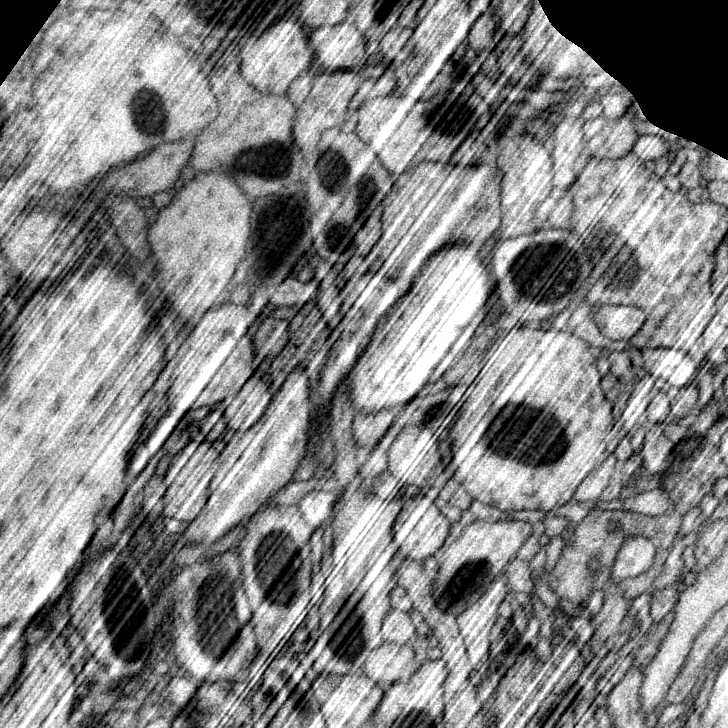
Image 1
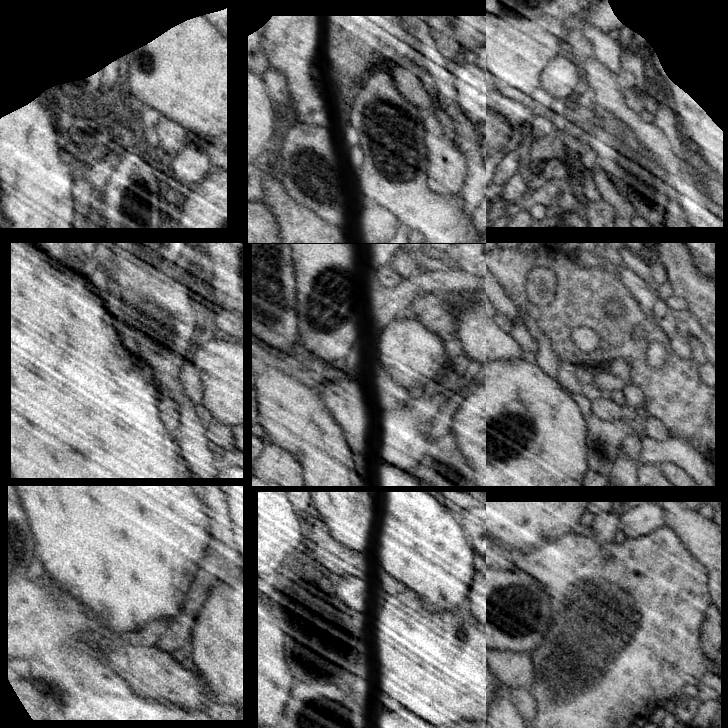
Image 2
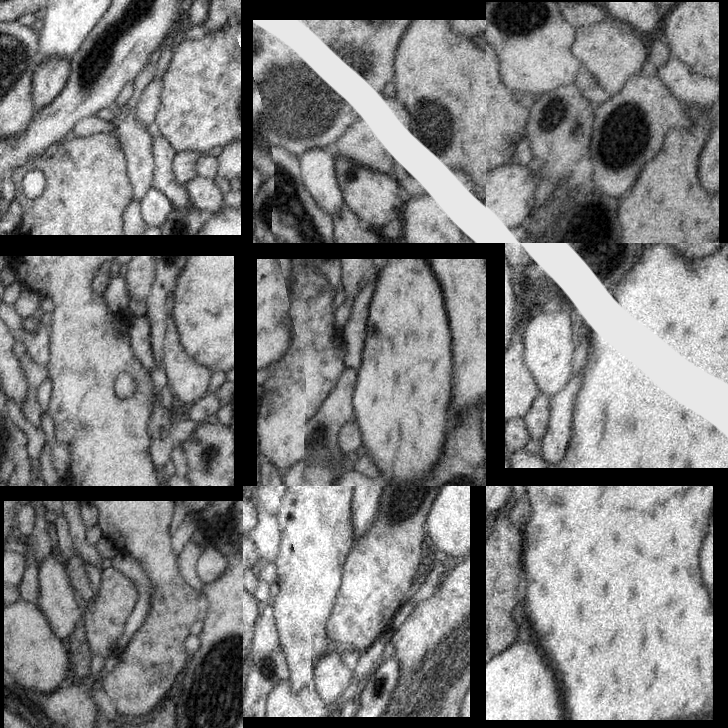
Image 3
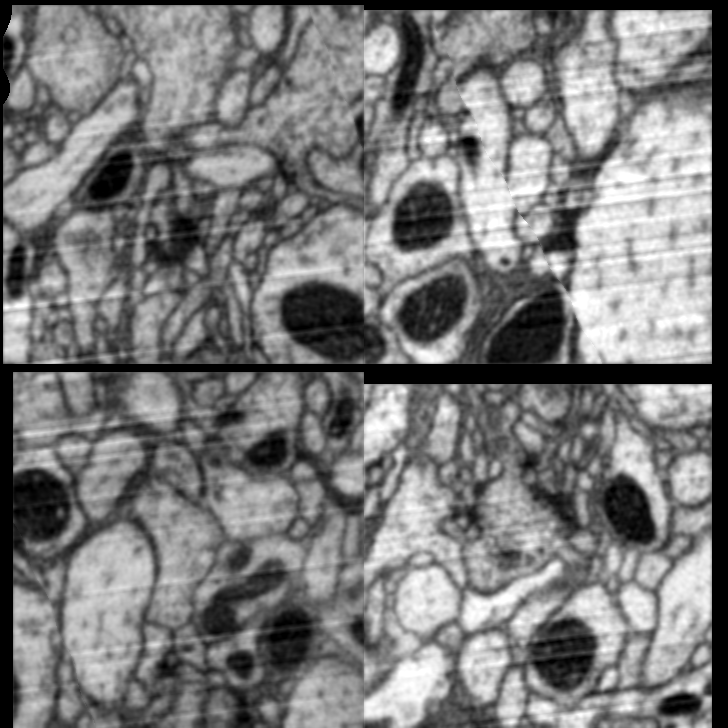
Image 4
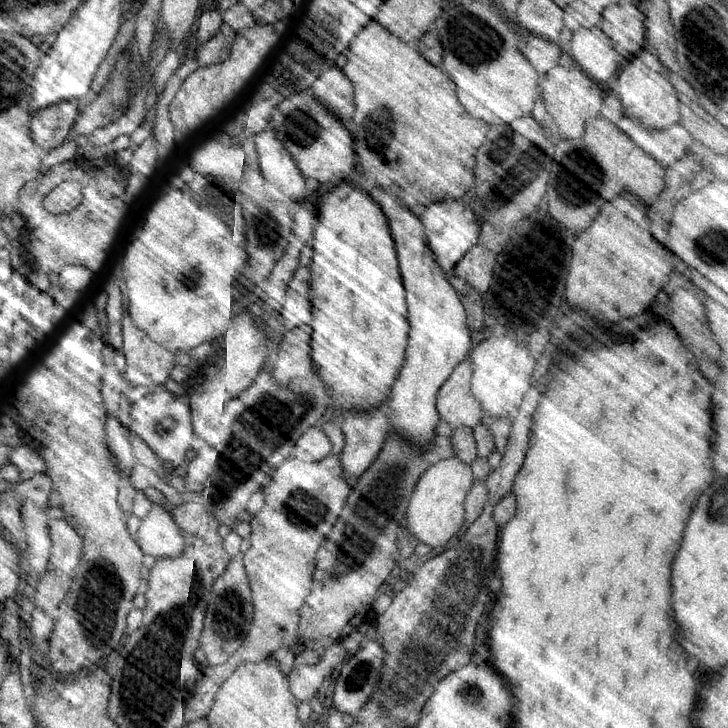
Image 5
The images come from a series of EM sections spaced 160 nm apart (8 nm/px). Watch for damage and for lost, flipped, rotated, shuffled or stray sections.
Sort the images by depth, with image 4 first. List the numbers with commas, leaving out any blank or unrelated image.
4, 1, 2, 5, 3

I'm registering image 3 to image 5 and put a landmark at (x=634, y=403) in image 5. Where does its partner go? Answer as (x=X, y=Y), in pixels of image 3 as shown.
(x=704, y=349)

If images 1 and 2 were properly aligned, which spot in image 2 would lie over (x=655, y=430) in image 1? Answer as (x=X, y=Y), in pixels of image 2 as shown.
(x=641, y=433)

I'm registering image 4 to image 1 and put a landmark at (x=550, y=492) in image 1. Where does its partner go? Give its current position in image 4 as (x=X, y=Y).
(x=279, y=345)

